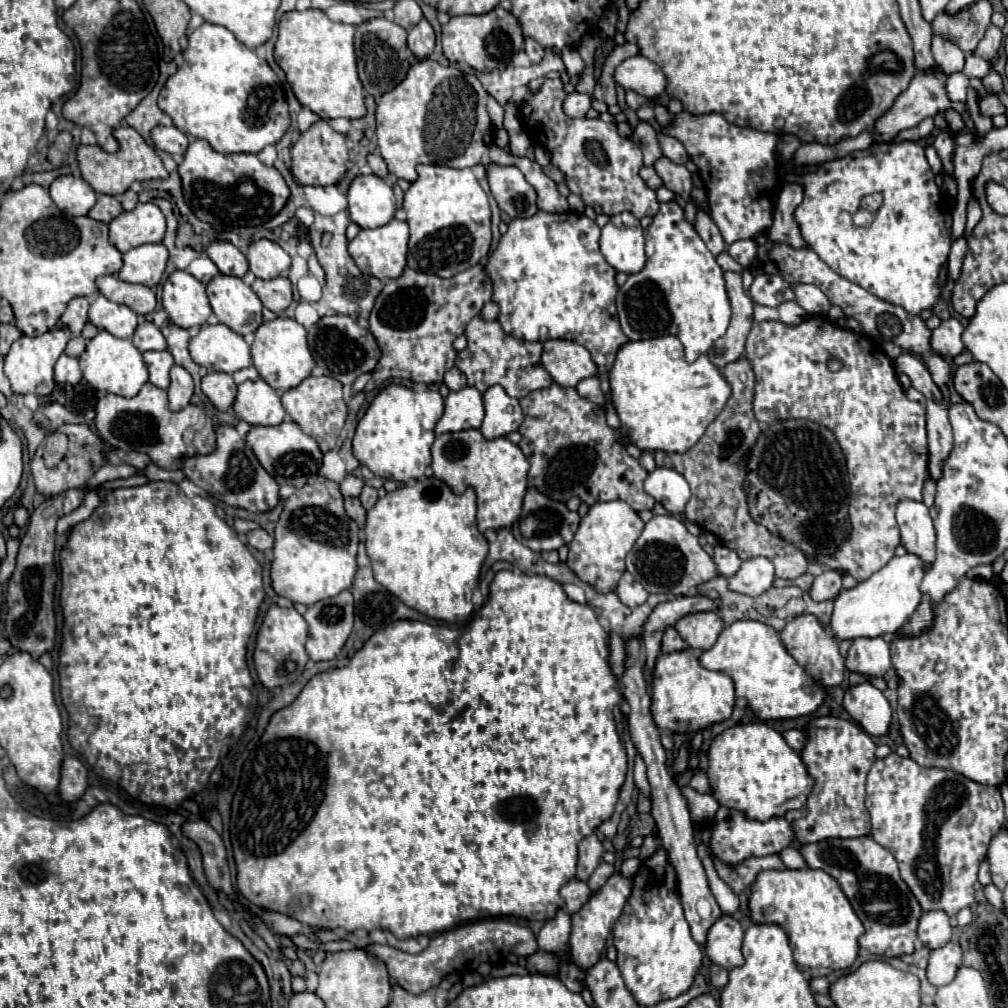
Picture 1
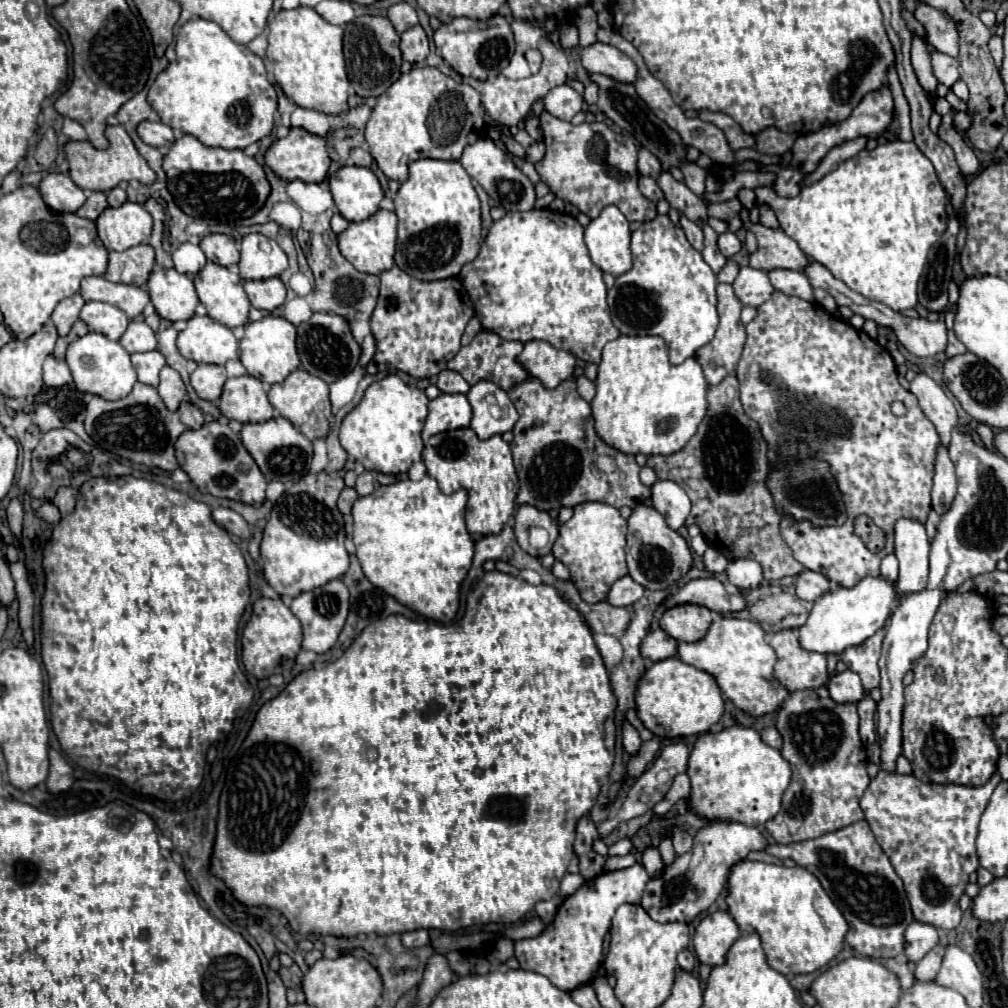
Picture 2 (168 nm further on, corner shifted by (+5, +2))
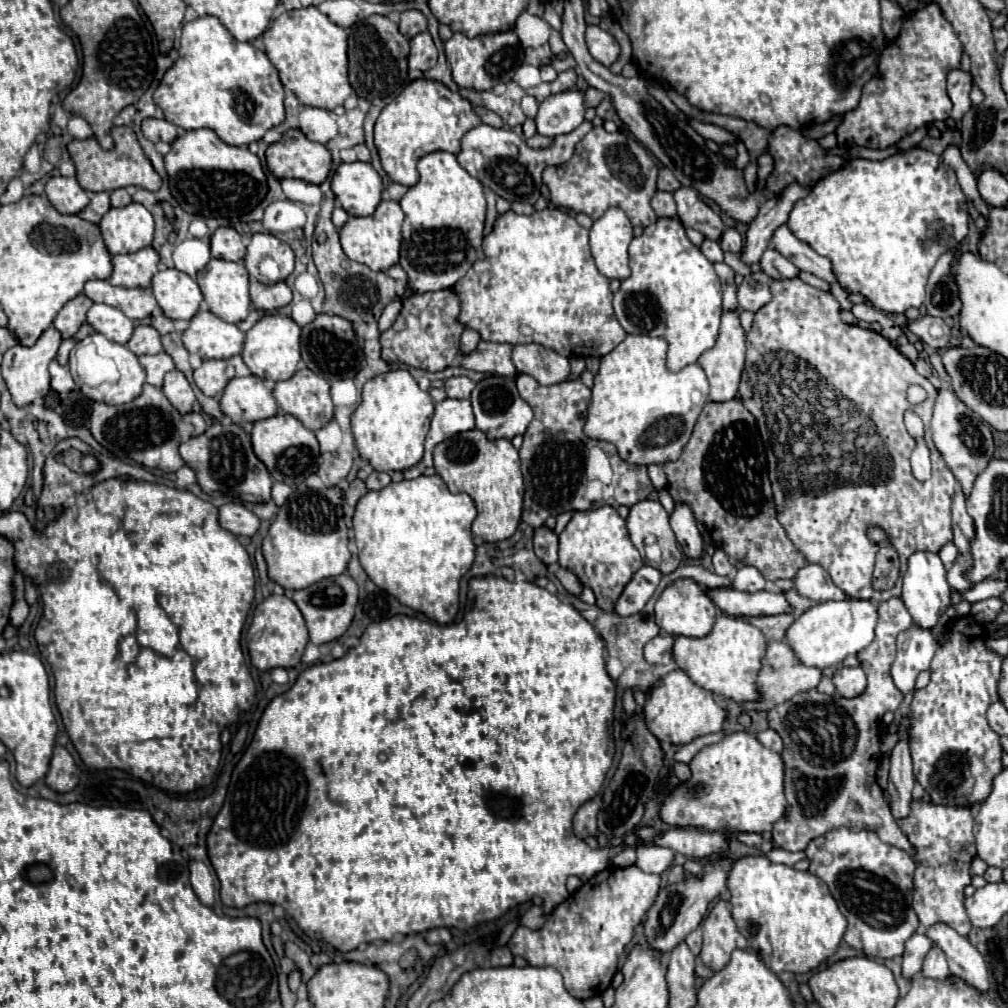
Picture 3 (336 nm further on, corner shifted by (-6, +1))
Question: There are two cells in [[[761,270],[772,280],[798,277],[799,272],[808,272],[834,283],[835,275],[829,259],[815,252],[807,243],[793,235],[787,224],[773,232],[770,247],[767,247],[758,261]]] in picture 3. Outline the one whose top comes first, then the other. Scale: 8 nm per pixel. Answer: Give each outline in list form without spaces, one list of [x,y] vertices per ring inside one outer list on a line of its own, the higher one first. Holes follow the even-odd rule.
[[[787,224],[781,225],[773,232],[770,246],[779,251],[783,257],[787,257],[791,264],[800,271],[812,273],[827,283],[834,283],[835,275],[829,259],[815,252],[807,243],[793,235]]]
[[[767,247],[758,261],[761,270],[772,280],[798,277],[800,269],[791,264],[787,257],[783,257],[775,248]]]

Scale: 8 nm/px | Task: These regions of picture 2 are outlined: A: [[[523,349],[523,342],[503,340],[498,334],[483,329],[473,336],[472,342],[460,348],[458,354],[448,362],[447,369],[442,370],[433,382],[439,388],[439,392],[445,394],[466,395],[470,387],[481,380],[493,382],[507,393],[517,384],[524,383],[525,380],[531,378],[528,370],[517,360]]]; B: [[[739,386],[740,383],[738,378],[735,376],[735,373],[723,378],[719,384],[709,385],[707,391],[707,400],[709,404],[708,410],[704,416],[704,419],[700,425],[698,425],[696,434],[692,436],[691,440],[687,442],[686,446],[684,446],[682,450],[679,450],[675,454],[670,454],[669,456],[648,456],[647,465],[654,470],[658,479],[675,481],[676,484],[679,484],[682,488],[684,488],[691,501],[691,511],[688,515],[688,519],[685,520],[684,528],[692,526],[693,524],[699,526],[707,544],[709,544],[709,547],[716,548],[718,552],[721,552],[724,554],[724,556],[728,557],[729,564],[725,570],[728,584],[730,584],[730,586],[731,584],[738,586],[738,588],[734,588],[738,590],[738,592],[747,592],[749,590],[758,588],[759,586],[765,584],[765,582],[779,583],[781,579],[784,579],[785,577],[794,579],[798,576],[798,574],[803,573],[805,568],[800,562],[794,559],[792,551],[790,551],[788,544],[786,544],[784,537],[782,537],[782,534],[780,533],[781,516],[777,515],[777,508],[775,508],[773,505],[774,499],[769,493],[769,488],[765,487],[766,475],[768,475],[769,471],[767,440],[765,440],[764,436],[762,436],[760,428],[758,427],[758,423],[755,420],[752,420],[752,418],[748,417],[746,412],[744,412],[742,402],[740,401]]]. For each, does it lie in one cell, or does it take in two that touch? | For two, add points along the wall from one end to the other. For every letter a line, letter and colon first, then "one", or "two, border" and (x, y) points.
A: two, border (447, 369), (455, 370), (471, 386)
B: two, border (729, 561), (739, 557), (754, 559), (761, 567), (765, 581)

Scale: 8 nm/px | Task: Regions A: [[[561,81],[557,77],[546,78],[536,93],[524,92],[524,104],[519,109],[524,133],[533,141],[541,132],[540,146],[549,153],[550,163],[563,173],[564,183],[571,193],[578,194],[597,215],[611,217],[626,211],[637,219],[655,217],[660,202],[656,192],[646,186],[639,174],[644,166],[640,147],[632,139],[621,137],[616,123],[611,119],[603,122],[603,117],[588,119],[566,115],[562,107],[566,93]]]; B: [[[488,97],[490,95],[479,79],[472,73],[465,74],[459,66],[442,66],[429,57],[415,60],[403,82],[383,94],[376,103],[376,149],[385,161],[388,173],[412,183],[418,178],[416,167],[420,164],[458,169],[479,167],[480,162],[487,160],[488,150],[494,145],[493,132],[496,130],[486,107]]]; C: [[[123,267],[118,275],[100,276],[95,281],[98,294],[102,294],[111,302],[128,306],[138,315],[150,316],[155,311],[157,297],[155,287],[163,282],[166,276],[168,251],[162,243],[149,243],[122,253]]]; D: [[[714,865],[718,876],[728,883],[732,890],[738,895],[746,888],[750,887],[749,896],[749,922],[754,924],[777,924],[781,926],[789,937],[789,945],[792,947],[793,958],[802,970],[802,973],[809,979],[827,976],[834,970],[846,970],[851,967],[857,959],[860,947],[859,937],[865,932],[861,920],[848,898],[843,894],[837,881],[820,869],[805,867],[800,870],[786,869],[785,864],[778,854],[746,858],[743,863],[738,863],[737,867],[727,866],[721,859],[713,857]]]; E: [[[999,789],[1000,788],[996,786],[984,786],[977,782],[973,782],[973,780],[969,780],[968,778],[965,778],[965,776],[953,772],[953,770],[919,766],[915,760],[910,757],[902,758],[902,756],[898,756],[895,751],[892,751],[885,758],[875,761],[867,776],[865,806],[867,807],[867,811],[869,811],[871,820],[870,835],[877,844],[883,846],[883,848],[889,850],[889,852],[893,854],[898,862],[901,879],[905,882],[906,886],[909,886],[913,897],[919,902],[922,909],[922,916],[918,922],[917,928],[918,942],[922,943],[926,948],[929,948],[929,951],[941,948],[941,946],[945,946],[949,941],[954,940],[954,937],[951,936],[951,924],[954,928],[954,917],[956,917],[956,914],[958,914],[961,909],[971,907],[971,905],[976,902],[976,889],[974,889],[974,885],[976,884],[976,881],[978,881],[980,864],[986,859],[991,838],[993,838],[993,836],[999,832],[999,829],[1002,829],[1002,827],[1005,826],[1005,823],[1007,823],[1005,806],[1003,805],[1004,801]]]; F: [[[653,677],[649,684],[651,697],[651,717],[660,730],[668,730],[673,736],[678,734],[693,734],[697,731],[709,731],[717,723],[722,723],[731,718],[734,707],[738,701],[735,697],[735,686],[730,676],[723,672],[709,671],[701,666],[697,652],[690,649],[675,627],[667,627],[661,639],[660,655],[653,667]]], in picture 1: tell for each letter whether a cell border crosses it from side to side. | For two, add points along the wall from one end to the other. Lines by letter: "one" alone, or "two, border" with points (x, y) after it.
A: one
B: one
C: two, border (117, 276), (124, 281), (141, 283), (154, 289)
D: two, border (785, 869), (765, 869), (755, 877), (750, 886)
E: two, border (922, 913), (940, 909), (952, 920)
F: two, border (689, 649), (674, 651), (660, 653)

